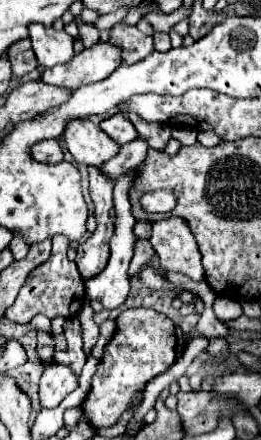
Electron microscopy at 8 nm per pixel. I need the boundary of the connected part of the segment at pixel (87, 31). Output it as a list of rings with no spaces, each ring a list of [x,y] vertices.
[[[77,17],[75,21],[77,21],[77,25],[79,25],[79,37],[81,37],[83,45],[85,45],[85,47],[95,45],[95,43],[97,43],[97,37],[99,37],[99,31],[97,31],[93,25],[85,25],[85,23],[81,23],[79,17]]]

